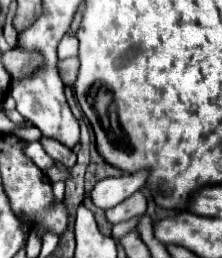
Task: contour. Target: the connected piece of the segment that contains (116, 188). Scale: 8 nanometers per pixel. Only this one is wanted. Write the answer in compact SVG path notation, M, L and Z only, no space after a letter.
M144 168L134 174L122 174L116 178L100 180L92 190L92 202L102 210L108 210L108 208L120 204L122 200L126 200L128 196L132 196L136 190L140 190L146 184L148 172L150 170Z

